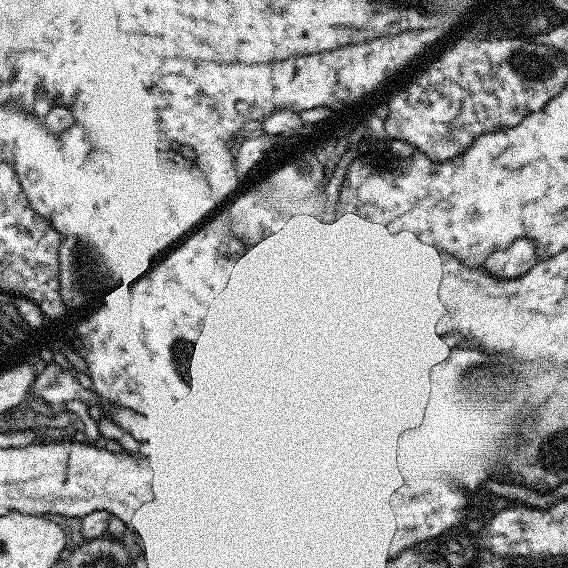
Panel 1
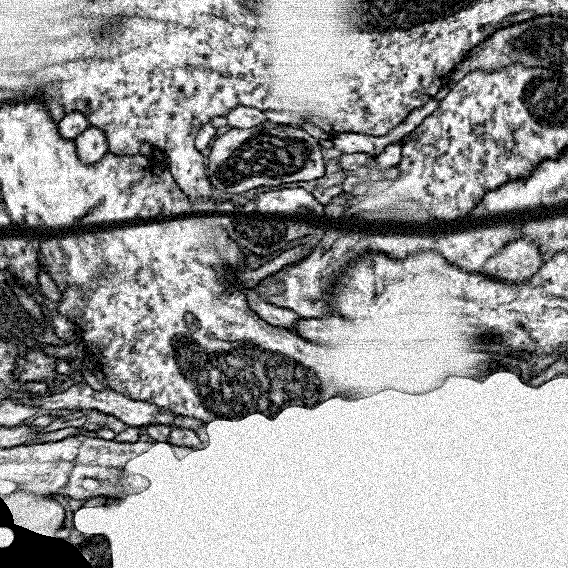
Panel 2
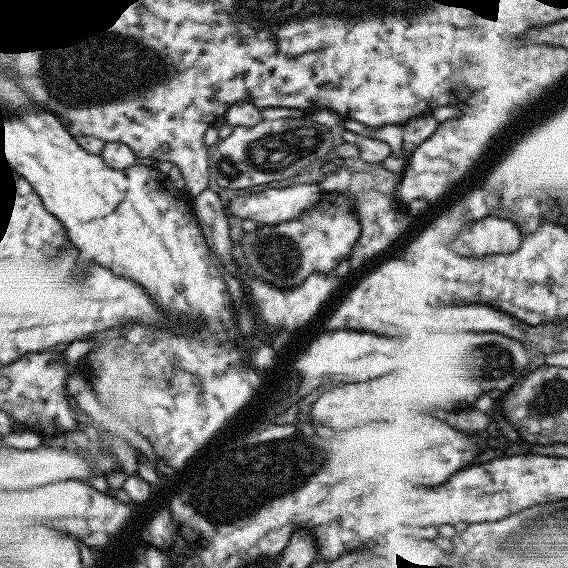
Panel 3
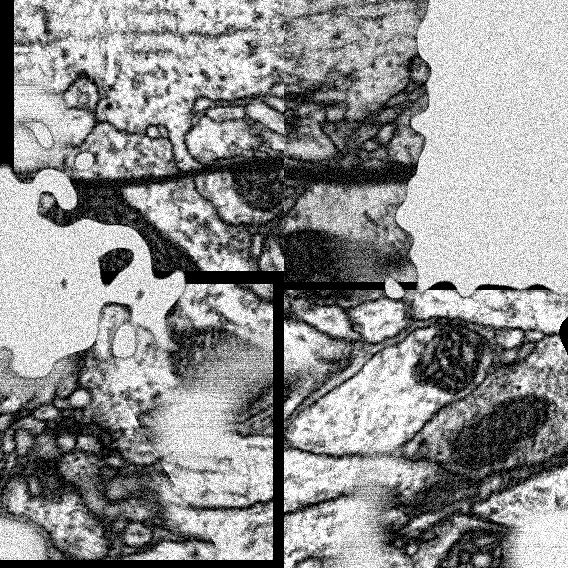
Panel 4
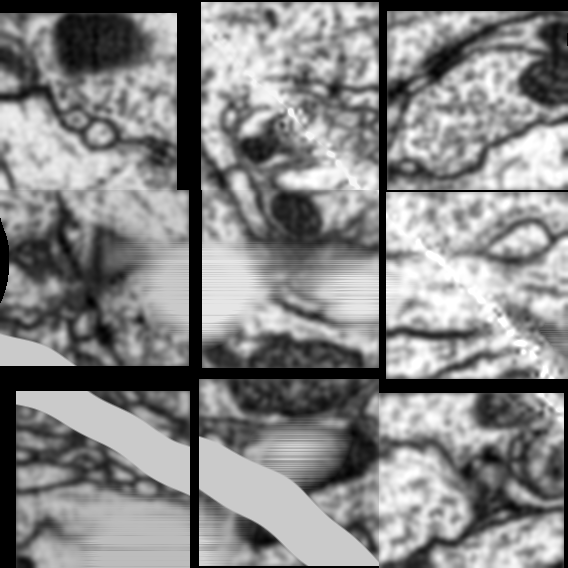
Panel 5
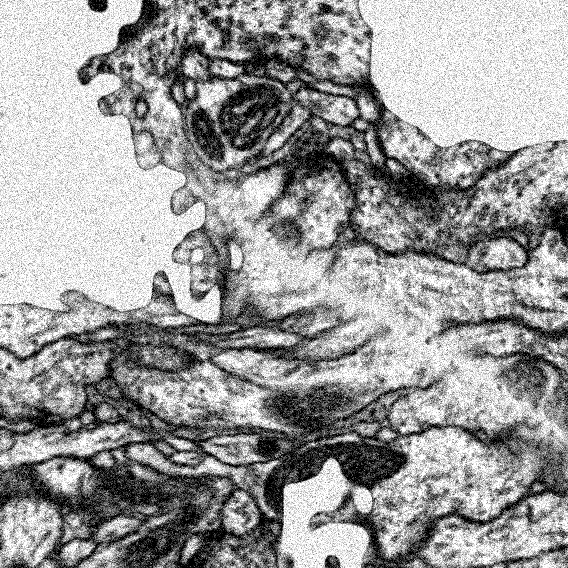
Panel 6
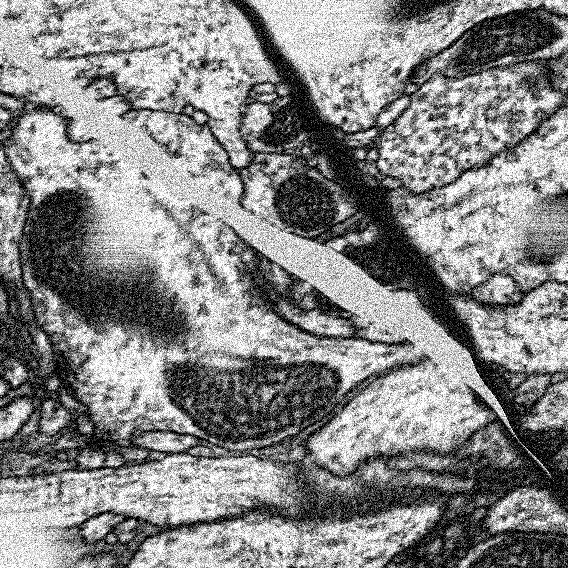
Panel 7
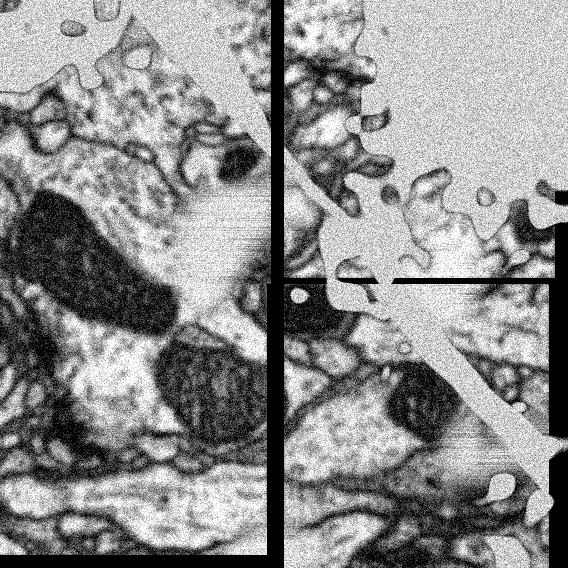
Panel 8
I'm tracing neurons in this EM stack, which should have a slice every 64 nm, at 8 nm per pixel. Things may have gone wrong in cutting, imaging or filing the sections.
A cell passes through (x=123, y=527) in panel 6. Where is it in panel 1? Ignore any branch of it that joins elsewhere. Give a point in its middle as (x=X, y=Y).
(x=118, y=529)

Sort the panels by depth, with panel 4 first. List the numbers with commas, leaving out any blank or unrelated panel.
4, 8, 7, 1, 2, 5, 3, 6

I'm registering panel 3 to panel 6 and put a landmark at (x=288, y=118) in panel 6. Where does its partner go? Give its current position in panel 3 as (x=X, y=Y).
(x=321, y=154)

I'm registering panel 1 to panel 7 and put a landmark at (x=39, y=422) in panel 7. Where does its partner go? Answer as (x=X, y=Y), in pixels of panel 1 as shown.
(x=43, y=384)

